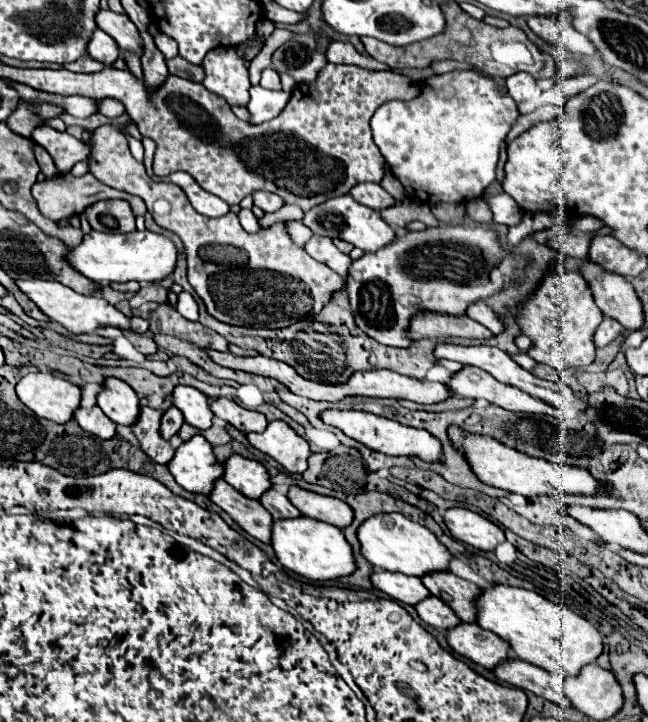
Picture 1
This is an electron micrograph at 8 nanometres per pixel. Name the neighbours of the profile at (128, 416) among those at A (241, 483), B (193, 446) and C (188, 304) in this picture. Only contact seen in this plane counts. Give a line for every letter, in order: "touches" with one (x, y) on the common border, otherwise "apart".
A: apart
B: apart
C: apart

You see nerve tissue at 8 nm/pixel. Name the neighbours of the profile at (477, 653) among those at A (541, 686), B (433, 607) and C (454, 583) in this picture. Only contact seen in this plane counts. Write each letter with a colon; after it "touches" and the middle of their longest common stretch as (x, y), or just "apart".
A: touches (500, 662)
B: touches (452, 626)
C: touches (468, 621)

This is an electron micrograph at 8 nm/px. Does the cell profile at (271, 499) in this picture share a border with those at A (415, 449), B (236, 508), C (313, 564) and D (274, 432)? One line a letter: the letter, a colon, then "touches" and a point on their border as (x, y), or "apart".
A: apart
B: touches (266, 509)
C: touches (286, 518)
D: apart

